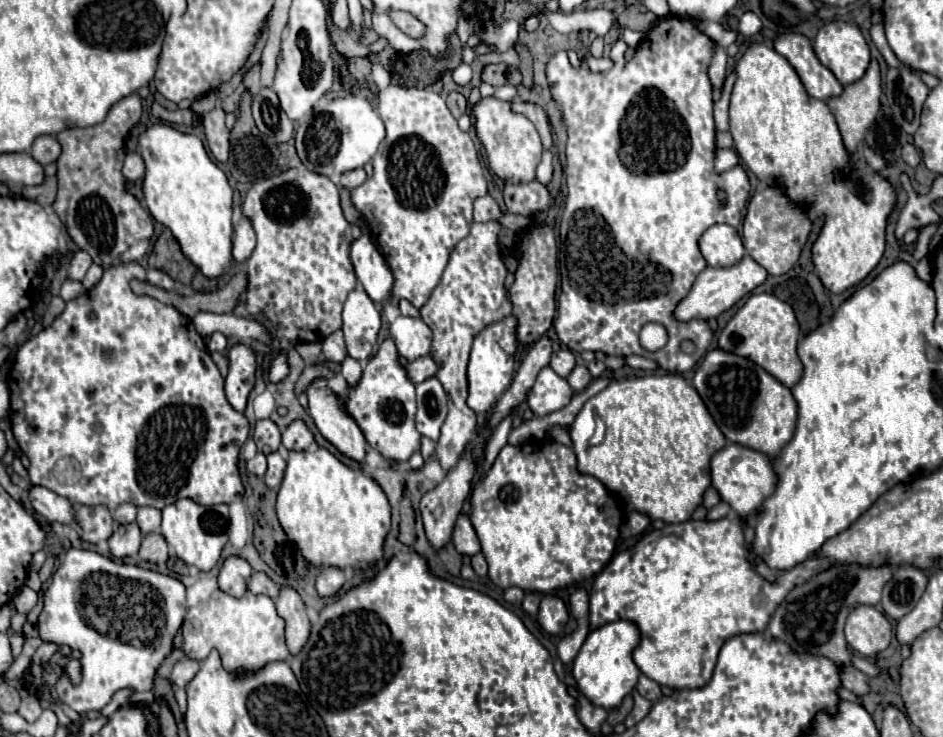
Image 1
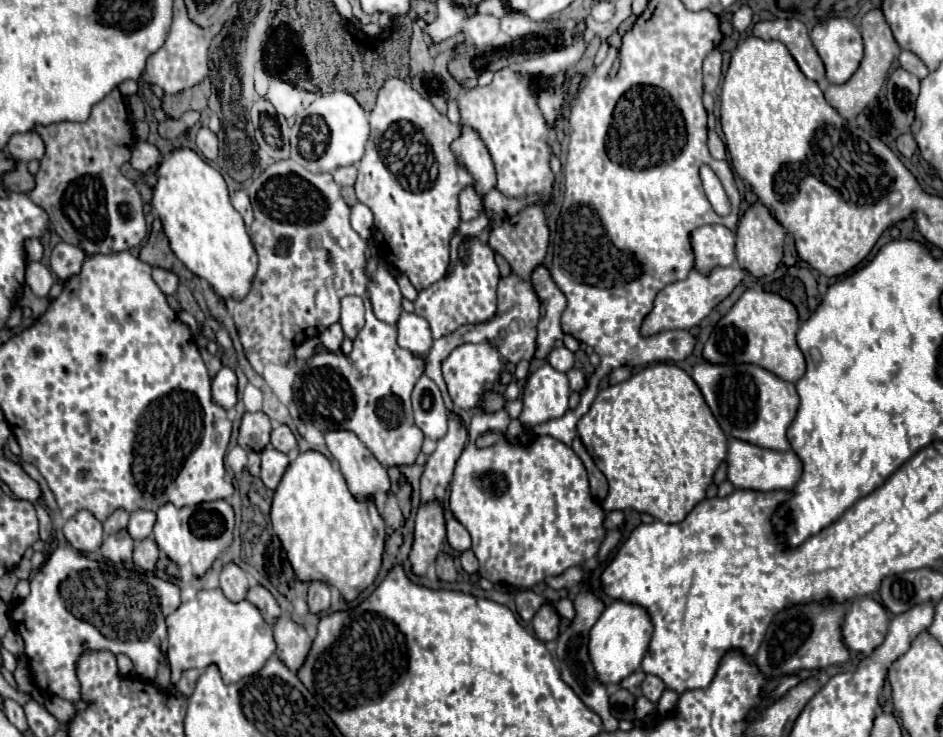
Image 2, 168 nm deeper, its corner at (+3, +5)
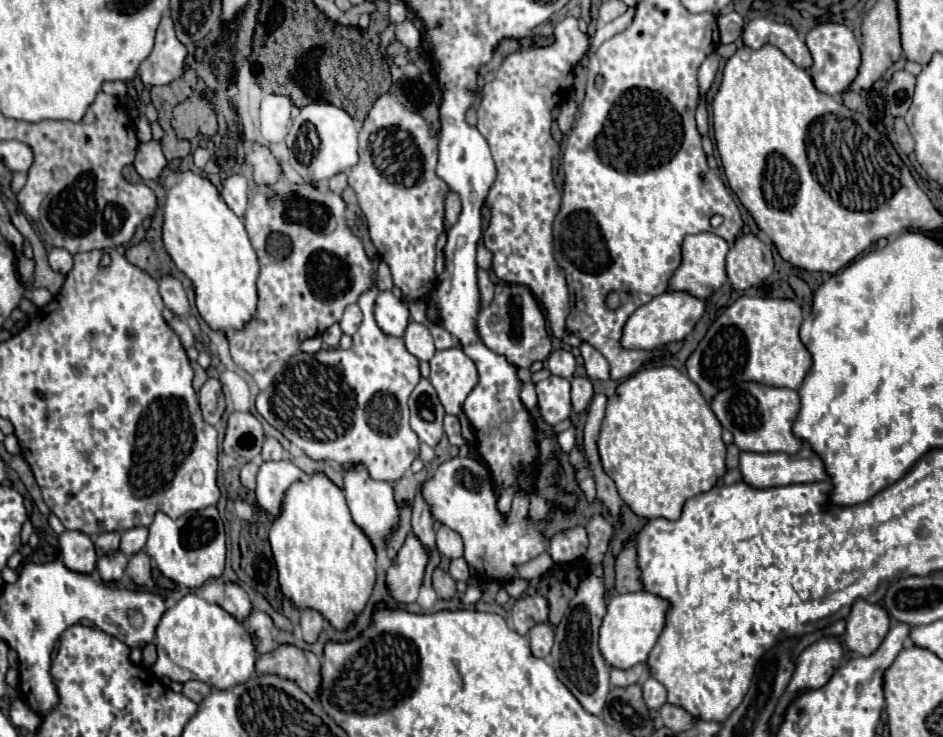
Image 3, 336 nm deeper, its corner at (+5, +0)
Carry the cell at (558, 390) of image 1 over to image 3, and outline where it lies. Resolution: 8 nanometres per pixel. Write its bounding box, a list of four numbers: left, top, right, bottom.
[536,375,572,425]

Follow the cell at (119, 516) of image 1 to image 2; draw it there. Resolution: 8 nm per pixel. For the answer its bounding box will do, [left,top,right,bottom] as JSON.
[104,510,128,534]

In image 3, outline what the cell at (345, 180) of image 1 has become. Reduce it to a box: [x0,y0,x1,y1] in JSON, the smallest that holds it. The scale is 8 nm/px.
[328,173,348,195]

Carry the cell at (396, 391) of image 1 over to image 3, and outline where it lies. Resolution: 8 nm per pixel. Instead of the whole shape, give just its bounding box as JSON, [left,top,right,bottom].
[256,287,420,483]

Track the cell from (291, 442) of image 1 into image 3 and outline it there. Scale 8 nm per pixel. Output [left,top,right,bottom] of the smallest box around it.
[262,439,284,461]

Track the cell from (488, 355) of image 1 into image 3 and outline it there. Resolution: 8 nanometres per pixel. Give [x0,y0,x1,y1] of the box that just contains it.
[430,347,478,415]

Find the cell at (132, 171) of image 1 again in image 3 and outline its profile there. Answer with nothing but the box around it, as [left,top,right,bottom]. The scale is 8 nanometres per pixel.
[134,139,168,181]

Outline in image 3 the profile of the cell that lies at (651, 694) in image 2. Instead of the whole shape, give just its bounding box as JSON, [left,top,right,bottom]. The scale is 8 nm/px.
[642,677,666,709]

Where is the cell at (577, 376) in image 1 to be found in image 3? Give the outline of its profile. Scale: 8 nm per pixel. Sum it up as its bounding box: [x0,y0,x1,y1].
[572,379,594,413]

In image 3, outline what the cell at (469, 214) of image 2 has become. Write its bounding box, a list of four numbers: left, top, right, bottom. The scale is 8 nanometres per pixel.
[444,191,462,227]

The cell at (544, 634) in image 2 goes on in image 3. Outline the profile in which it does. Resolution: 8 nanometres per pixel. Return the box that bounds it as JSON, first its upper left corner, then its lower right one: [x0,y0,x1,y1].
[528,623,554,657]

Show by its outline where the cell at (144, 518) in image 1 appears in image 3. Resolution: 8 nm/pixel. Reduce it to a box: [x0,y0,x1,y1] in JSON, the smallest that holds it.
[120,527,148,557]

